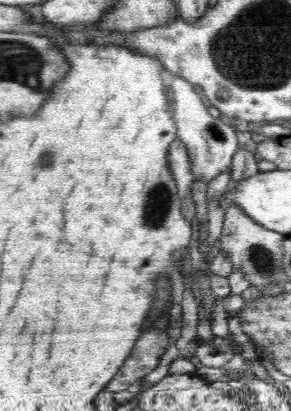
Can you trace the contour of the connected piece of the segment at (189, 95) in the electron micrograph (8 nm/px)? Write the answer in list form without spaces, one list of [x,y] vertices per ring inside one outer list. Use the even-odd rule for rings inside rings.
[[[165,74],[164,80],[171,90],[172,104],[174,105],[173,121],[177,125],[177,138],[187,146],[187,155],[191,159],[193,180],[201,179],[208,182],[231,167],[231,160],[239,150],[237,128],[219,122],[214,118],[207,107],[203,105],[201,91],[180,76]]]

